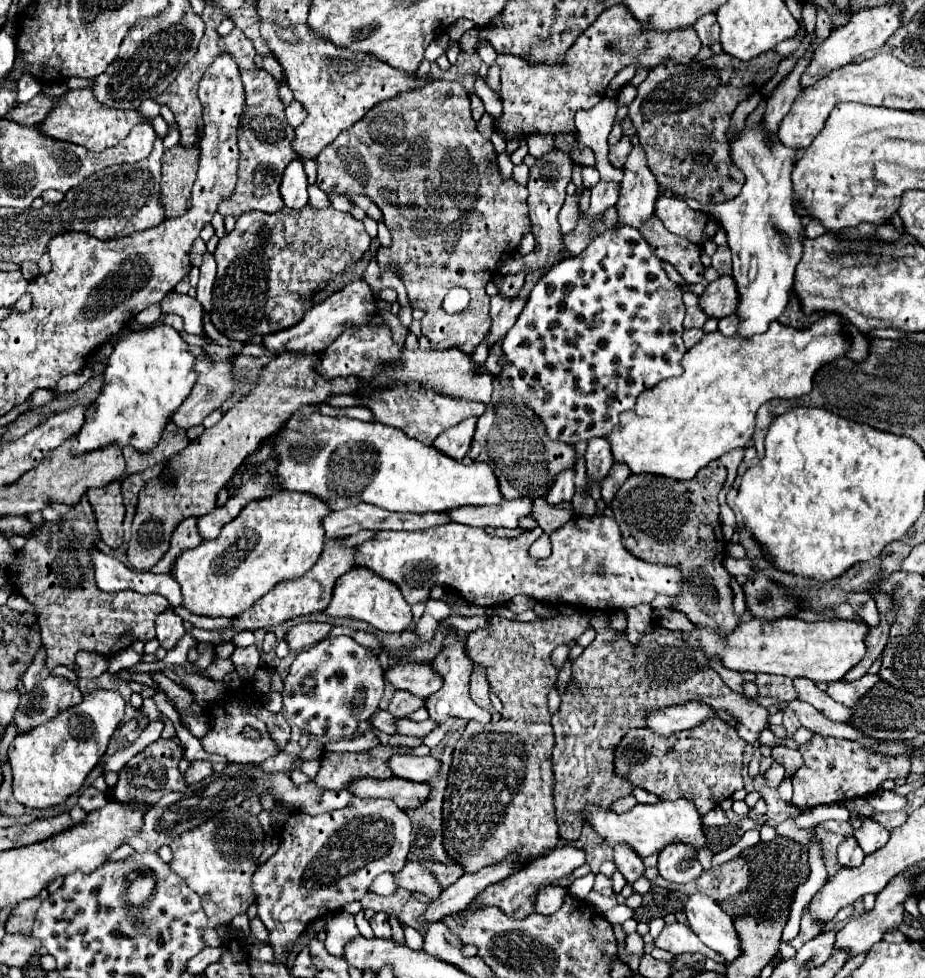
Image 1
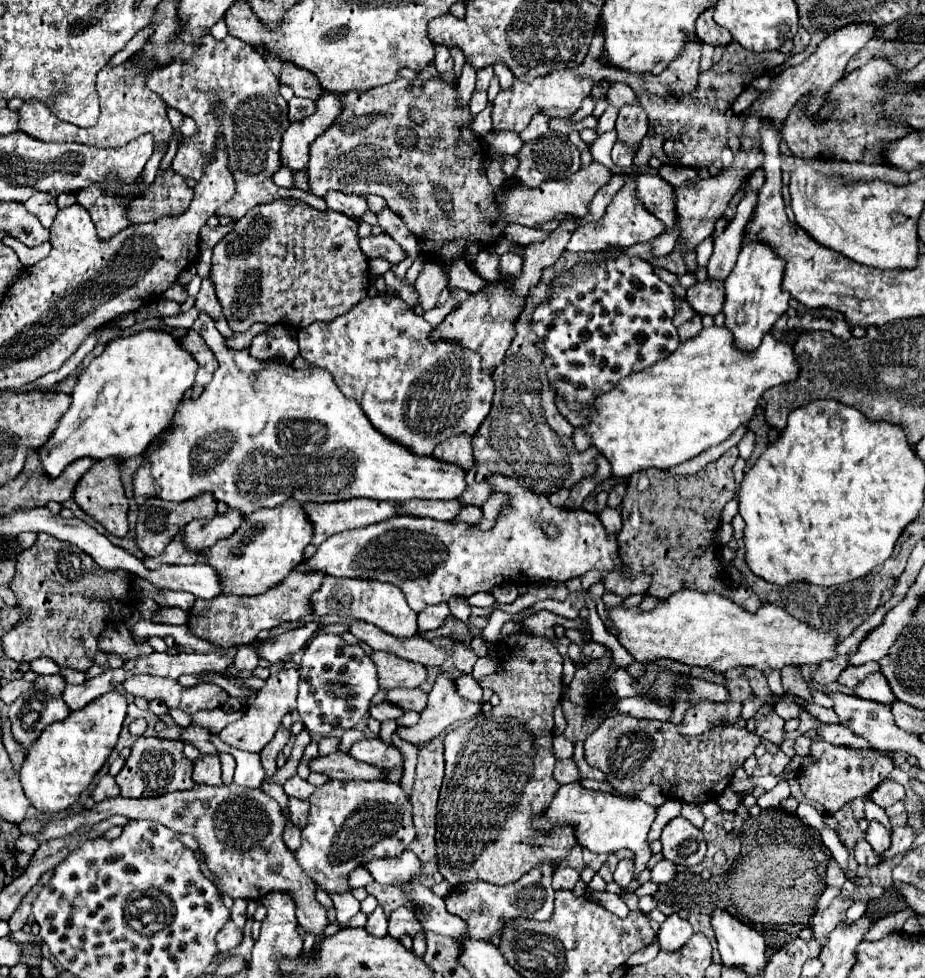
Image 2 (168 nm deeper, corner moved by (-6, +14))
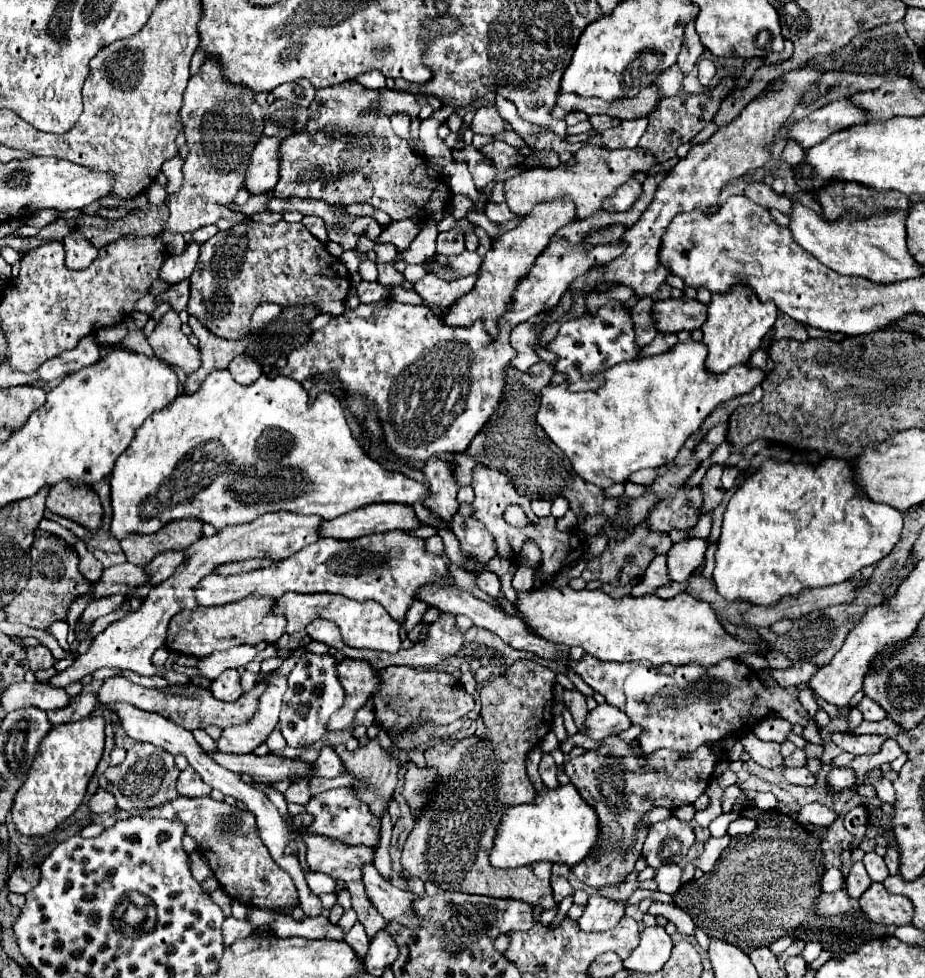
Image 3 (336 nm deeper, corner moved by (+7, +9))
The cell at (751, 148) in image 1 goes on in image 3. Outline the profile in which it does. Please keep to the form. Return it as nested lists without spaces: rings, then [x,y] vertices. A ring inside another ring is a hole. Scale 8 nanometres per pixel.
[[[736,285],[724,295],[712,295],[712,303],[708,307],[708,319],[702,325],[702,333],[704,333],[702,343],[708,347],[708,357],[704,363],[706,371],[724,373],[730,367],[746,365],[752,353],[760,347],[760,339],[766,335],[768,329],[774,327],[776,317],[778,317],[778,309],[772,301],[760,303],[756,293],[742,285]]]

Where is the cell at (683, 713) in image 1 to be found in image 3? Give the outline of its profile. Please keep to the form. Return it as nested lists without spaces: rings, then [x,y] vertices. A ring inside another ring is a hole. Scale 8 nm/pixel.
[[[602,703],[598,707],[594,707],[586,719],[584,719],[584,729],[586,729],[586,735],[590,739],[598,739],[602,741],[604,737],[608,735],[614,735],[614,733],[620,733],[624,729],[630,727],[630,721],[628,717],[620,711],[620,709],[614,709],[612,705],[608,703]]]

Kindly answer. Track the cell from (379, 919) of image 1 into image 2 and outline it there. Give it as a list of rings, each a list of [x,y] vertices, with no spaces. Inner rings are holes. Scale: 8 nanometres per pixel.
[[[377,906],[375,912],[369,914],[369,920],[367,920],[365,928],[367,928],[373,936],[385,936],[385,934],[387,934],[387,922],[389,922],[389,920],[387,920],[383,908]]]

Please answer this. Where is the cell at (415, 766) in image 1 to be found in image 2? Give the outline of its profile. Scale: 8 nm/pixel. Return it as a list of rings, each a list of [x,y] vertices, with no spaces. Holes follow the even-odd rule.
[[[379,738],[355,742],[349,750],[349,756],[353,756],[355,760],[363,760],[367,764],[379,766],[379,768],[397,768],[397,766],[403,766],[403,762],[405,762],[399,748],[395,748],[393,744],[387,744]]]

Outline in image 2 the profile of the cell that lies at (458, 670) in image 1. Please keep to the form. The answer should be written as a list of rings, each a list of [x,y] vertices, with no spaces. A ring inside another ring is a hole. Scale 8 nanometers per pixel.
[[[439,672],[421,720],[411,728],[399,728],[397,734],[413,744],[423,744],[439,736],[449,724],[457,720],[469,720],[481,712],[481,702],[461,698],[455,686],[455,676],[449,672]]]

